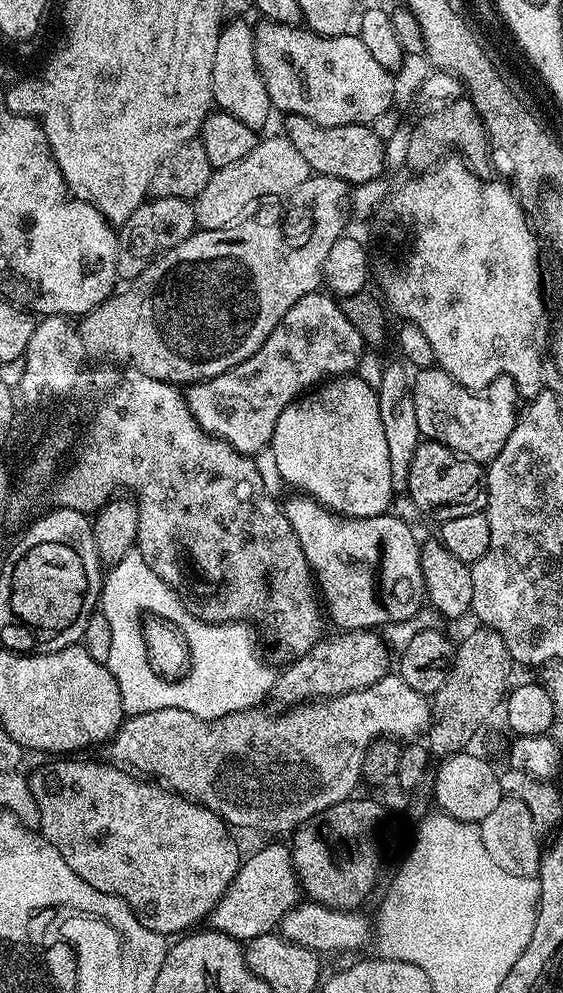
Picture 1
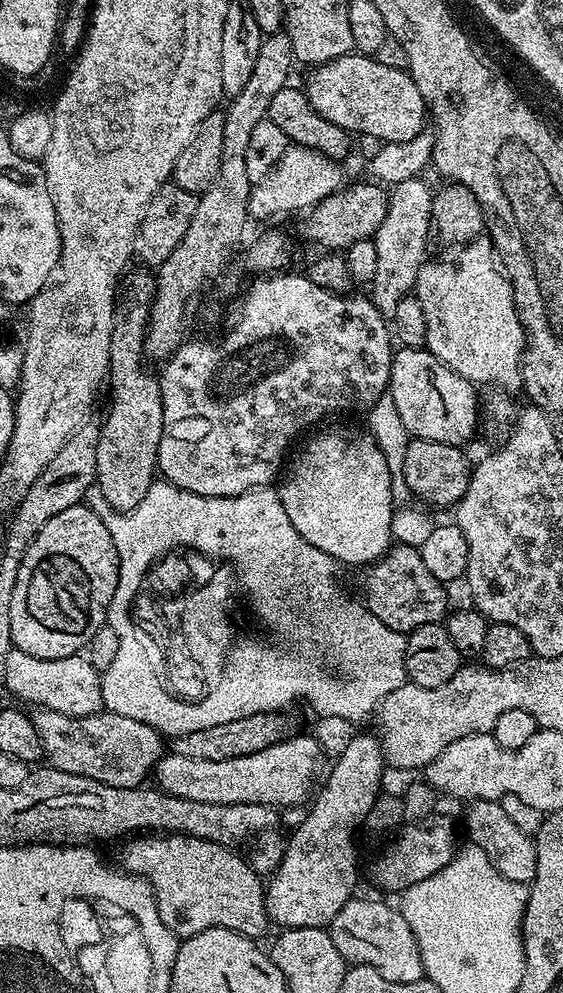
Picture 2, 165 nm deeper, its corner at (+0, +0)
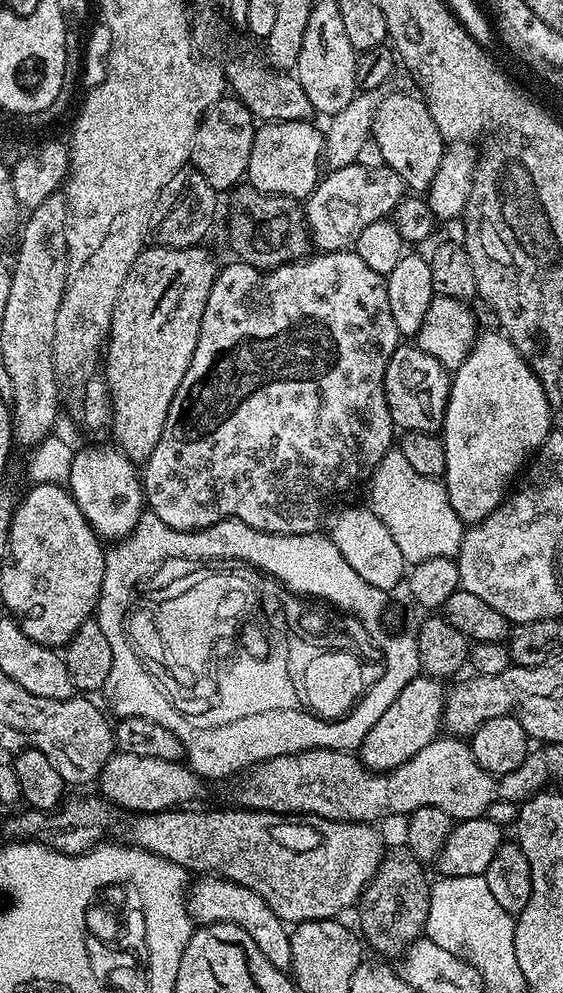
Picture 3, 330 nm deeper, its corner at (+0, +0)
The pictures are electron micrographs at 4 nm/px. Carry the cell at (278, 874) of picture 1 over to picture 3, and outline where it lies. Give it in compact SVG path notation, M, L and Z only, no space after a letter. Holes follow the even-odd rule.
M421 674L402 686L402 694L398 694L398 698L390 702L386 714L382 714L382 718L378 718L374 726L370 726L370 734L366 734L360 744L358 755L365 768L369 768L371 772L394 770L402 766L402 762L414 758L414 754L418 754L422 746L437 739L444 719L446 695L445 685L440 684L443 683L437 677Z

